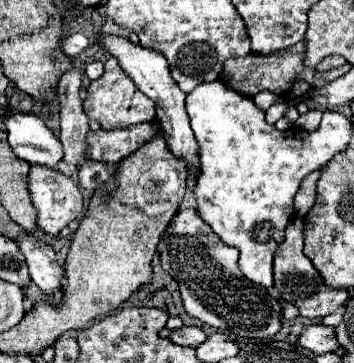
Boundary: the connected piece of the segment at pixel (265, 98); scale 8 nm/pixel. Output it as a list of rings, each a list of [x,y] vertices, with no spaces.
[[[261,91],[257,94],[257,97],[253,97],[253,101],[255,101],[255,105],[259,107],[259,109],[263,109],[263,111],[267,111],[273,103],[277,103],[277,101],[281,101],[281,97],[277,97],[275,93],[269,93],[269,91]]]

